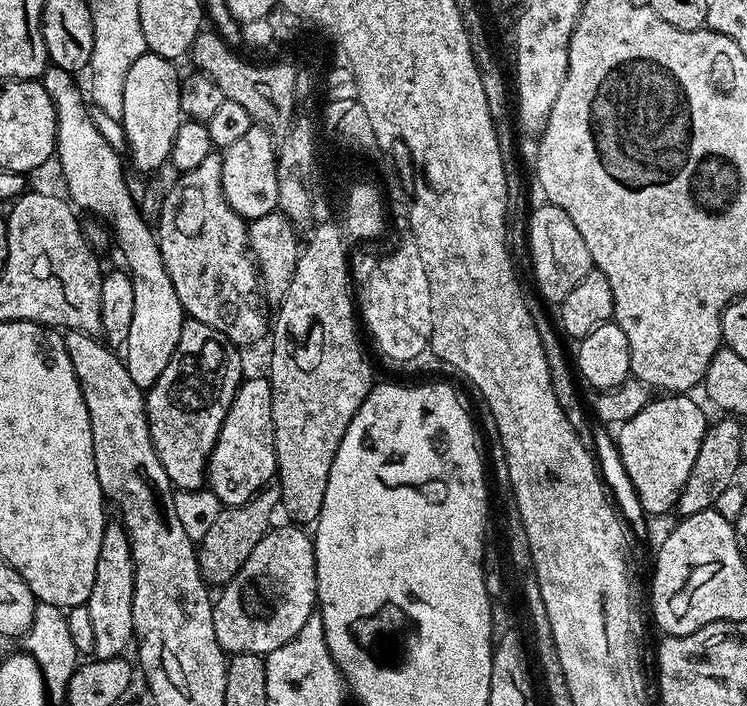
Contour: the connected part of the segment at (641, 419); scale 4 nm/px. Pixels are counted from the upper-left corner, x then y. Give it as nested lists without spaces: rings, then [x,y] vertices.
[[[664,394],[659,398],[661,400],[649,399],[647,406],[638,410],[634,418],[619,425],[620,436],[615,437],[622,465],[637,492],[638,502],[652,518],[675,509],[680,491],[686,486],[686,478],[690,478],[694,458],[698,458],[704,433],[710,427],[691,395]]]

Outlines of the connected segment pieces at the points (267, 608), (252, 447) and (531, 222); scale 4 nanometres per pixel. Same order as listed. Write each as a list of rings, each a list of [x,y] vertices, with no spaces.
[[[273,527],[262,542],[250,550],[250,558],[242,562],[242,570],[229,584],[219,589],[214,600],[214,634],[229,654],[278,650],[314,615],[316,602],[316,546],[303,527]]]
[[[256,376],[253,380],[245,379],[241,383],[240,389],[234,394],[234,402],[230,402],[230,410],[226,414],[226,418],[222,422],[222,430],[216,439],[214,450],[208,459],[208,474],[206,477],[207,487],[212,489],[214,494],[218,494],[221,505],[233,508],[234,506],[242,506],[248,500],[253,500],[263,488],[269,487],[273,483],[276,476],[276,443],[274,442],[274,414],[272,413],[272,385],[267,379],[264,380],[260,376]]]
[[[547,202],[541,205],[541,208],[533,207],[528,217],[527,251],[530,253],[530,259],[532,258],[532,272],[536,275],[536,288],[541,293],[536,292],[548,304],[550,302],[552,306],[558,306],[566,298],[566,294],[570,294],[570,290],[574,290],[574,286],[578,286],[578,282],[582,282],[582,278],[586,278],[586,274],[593,271],[594,265],[586,242],[582,242],[582,234],[578,234],[578,226],[574,226],[574,222],[570,222],[568,215],[558,206]]]

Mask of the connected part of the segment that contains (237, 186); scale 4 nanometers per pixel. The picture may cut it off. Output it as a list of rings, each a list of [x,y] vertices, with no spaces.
[[[254,126],[234,146],[223,149],[222,152],[222,190],[226,202],[245,221],[251,222],[262,218],[262,214],[277,211],[278,200],[278,170],[277,145],[267,127]]]

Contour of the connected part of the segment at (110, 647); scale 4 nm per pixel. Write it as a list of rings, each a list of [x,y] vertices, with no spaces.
[[[118,522],[104,525],[102,546],[98,550],[98,566],[94,566],[94,590],[86,607],[89,622],[94,630],[94,646],[91,655],[98,660],[114,660],[129,651],[134,640],[134,562],[128,536]]]

